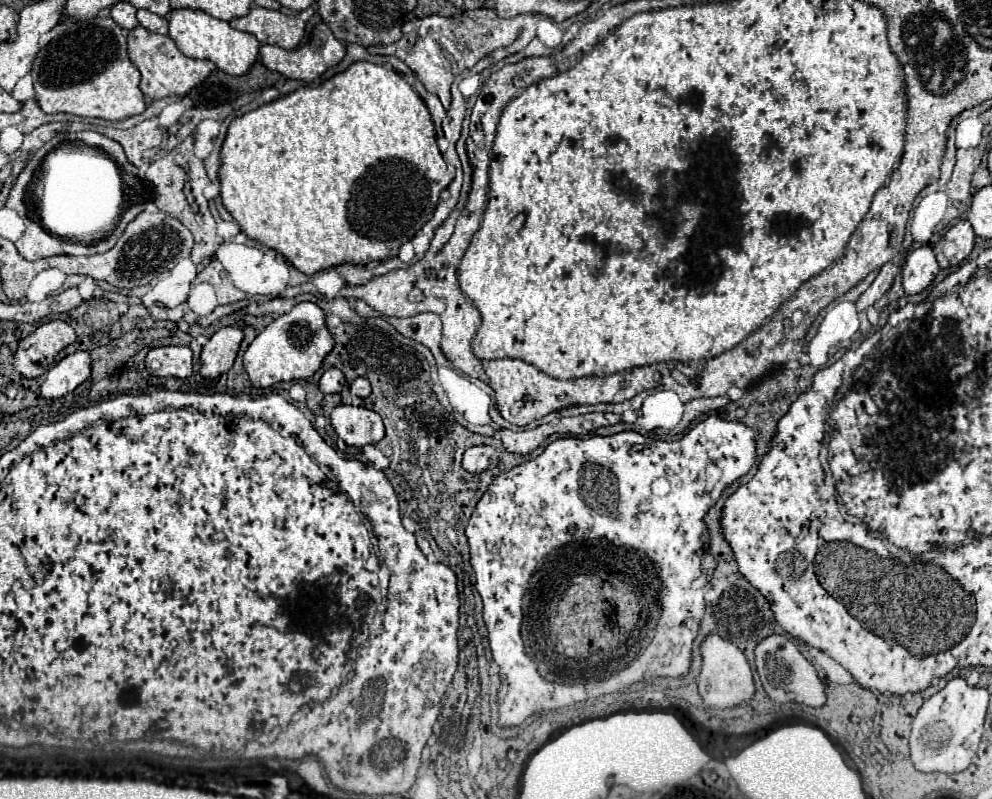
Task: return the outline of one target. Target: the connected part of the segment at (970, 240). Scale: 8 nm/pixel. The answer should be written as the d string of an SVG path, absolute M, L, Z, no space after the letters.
M959 220L955 226L951 226L945 236L933 246L937 262L941 268L957 266L961 264L973 250L975 244L975 232L973 226L967 220Z

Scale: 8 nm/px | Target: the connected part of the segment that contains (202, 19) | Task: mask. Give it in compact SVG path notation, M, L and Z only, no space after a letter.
M193 8L173 10L169 16L169 36L185 56L211 60L217 68L233 76L245 74L249 66L259 58L259 42L253 34L239 32L231 28L229 22L217 20L203 10L193 10Z

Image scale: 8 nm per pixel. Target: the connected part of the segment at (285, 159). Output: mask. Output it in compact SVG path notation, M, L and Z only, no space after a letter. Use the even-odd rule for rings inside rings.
M357 62L351 64L345 72L335 74L333 78L325 80L323 84L311 88L303 86L297 88L295 92L277 98L269 104L259 106L257 110L251 110L243 116L233 118L227 138L221 146L221 168L219 168L219 180L221 180L221 198L223 206L229 210L229 214L239 222L241 230L251 238L257 240L279 254L283 254L297 270L303 274L311 276L319 270L327 270L333 266L339 266L343 262L353 262L353 264L367 264L373 260L383 260L383 258L393 258L399 252L399 246L415 236L415 232L433 218L433 210L439 202L439 194L449 186L453 180L453 174L447 170L447 164L439 152L437 138L435 138L435 128L429 116L429 110L425 102L419 98L419 94L407 84L407 80L393 70L387 70L379 64L371 62ZM381 162L389 164L389 170L379 170L377 166Z

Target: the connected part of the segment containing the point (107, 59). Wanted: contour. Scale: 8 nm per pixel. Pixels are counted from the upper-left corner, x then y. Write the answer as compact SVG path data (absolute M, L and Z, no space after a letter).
M95 16L83 22L65 22L65 32L39 50L33 60L35 100L43 112L67 112L103 120L123 120L145 110L145 96L139 90L139 70L131 64L125 32L111 20Z

